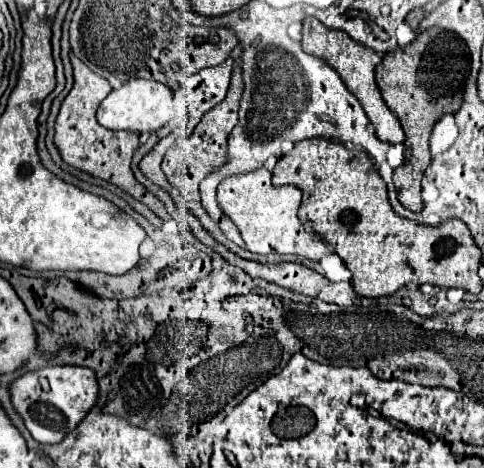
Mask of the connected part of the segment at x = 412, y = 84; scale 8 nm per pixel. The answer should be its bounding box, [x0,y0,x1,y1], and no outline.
[376,28,468,212]

